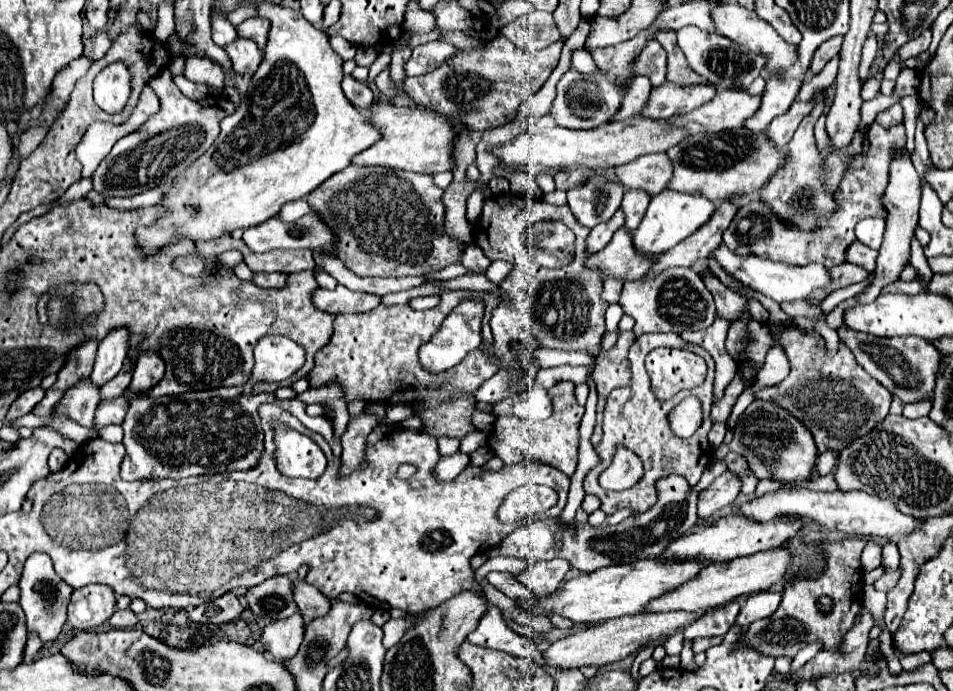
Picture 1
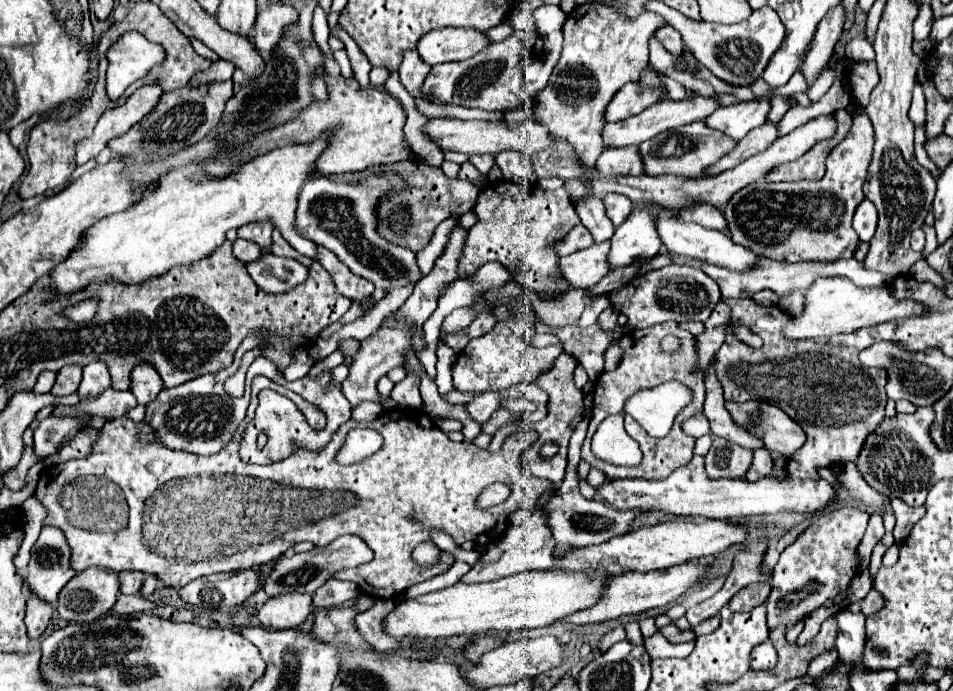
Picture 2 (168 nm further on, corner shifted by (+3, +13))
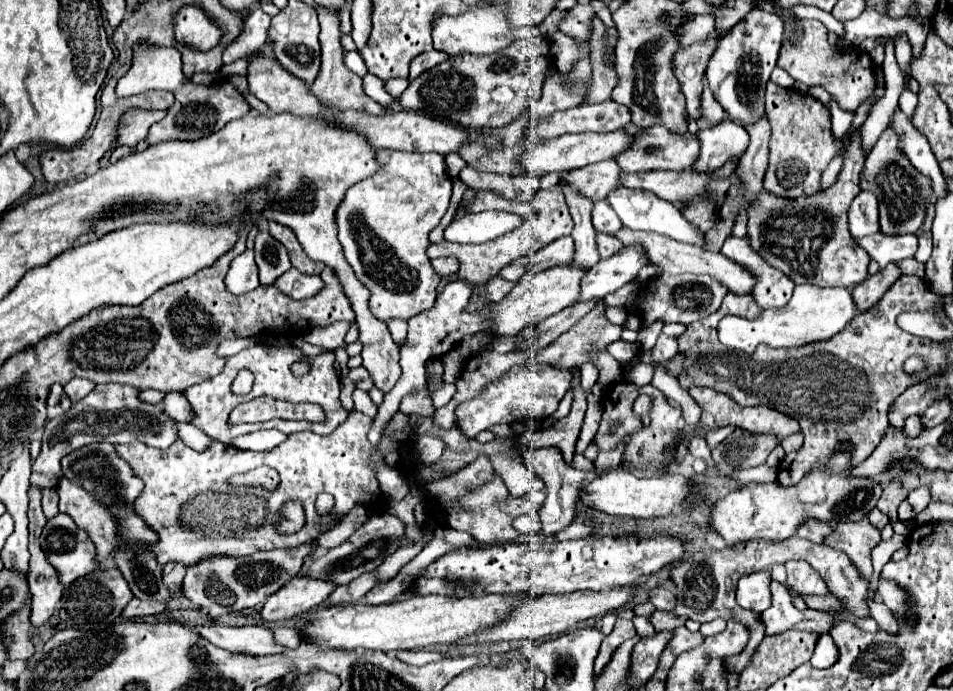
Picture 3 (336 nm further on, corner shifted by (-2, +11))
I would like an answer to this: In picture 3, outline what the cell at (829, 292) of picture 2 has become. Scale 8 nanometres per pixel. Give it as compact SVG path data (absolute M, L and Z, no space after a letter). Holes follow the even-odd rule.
M801 284L795 288L793 298L787 306L779 310L763 310L757 320L747 320L741 316L725 316L719 326L719 340L731 350L741 350L753 354L755 348L765 342L773 348L795 348L819 340L829 340L837 336L845 326L857 316L857 304L851 296L851 288L821 288L813 284Z

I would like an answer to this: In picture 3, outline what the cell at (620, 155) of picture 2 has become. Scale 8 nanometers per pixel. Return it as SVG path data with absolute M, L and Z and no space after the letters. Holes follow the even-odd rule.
M611 158L611 160L595 162L593 166L583 166L579 170L571 170L565 176L565 180L573 188L581 190L585 196L589 196L597 202L601 198L607 198L609 192L621 188L621 168Z

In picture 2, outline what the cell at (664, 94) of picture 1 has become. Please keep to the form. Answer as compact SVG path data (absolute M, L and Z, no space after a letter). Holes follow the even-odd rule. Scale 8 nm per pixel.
M634 82L626 84L624 88L620 88L620 92L616 92L612 102L608 102L608 108L604 110L604 120L616 122L616 120L626 120L628 116L636 116L650 104L658 102L662 94L664 94L662 90L654 90L654 88L638 94L638 84Z

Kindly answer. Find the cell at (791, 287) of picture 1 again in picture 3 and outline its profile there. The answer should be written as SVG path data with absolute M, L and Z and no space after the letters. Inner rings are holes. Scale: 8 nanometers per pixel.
M621 188L621 190L613 190L613 194L609 194L607 200L613 210L617 212L617 216L621 218L623 226L631 228L631 230L643 230L643 232L655 232L655 234L663 234L669 236L677 242L685 242L685 244L693 244L697 248L705 248L707 246L707 236L703 230L699 230L697 226L693 226L679 210L677 204L661 200L659 196L655 196L653 192L645 192L645 190L631 190L631 188Z

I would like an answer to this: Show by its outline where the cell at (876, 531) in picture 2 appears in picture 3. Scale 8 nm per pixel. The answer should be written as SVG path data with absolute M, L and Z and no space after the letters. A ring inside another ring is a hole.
M873 508L873 510L869 512L869 522L871 522L877 530L883 530L883 528L889 524L889 516L887 516L887 514L883 514L881 510Z

